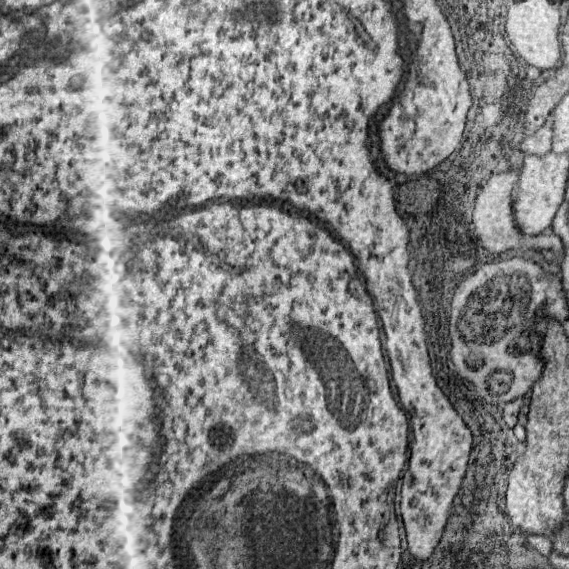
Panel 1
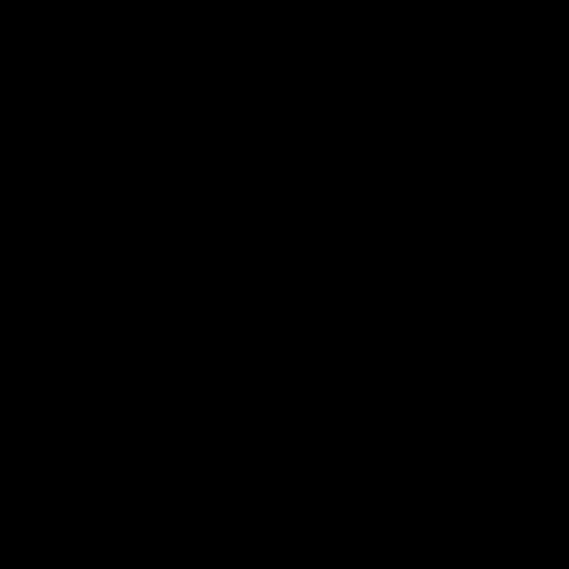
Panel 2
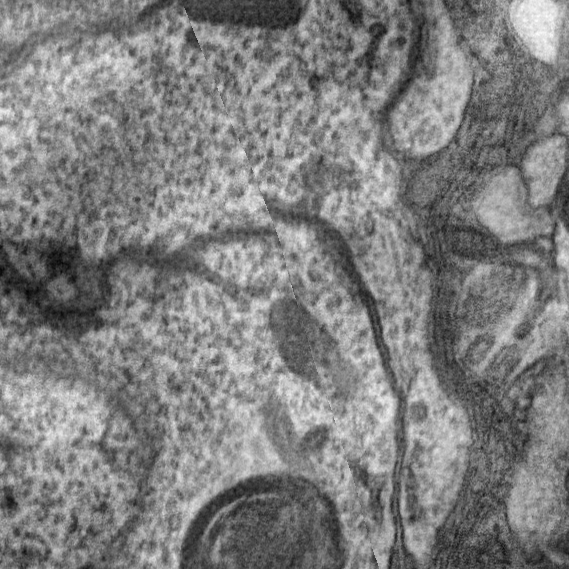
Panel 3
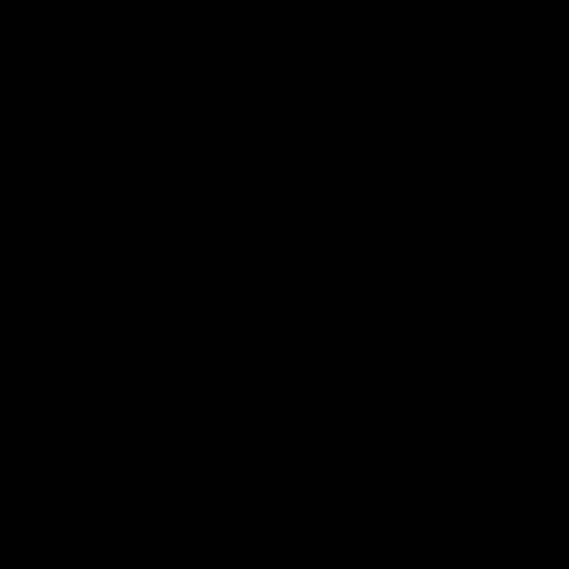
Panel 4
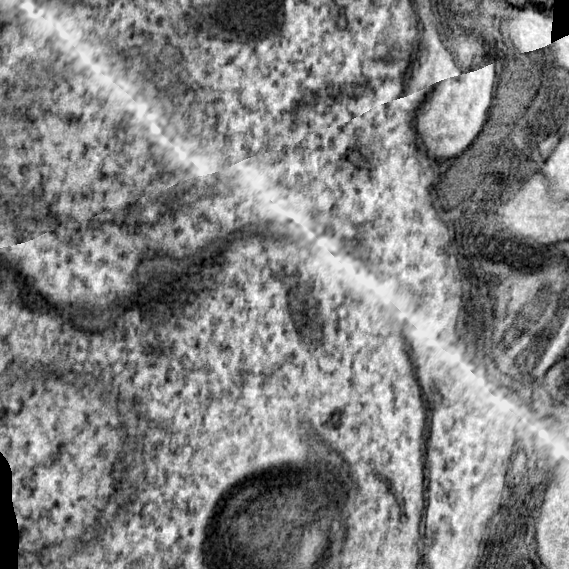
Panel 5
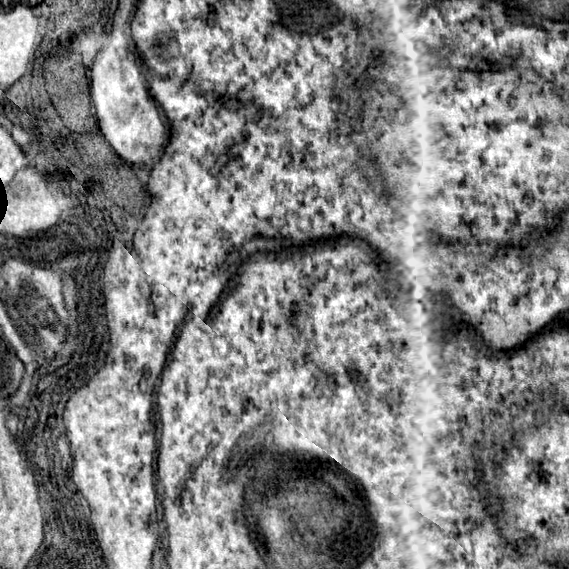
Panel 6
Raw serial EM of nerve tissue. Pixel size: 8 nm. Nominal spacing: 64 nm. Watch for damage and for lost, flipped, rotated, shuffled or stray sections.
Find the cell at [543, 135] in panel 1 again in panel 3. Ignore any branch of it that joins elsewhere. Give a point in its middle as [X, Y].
[549, 124]

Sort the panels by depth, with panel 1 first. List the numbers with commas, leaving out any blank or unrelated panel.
1, 3, 5, 6

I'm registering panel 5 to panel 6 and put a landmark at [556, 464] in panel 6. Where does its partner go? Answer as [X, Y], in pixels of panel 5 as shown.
[44, 446]

